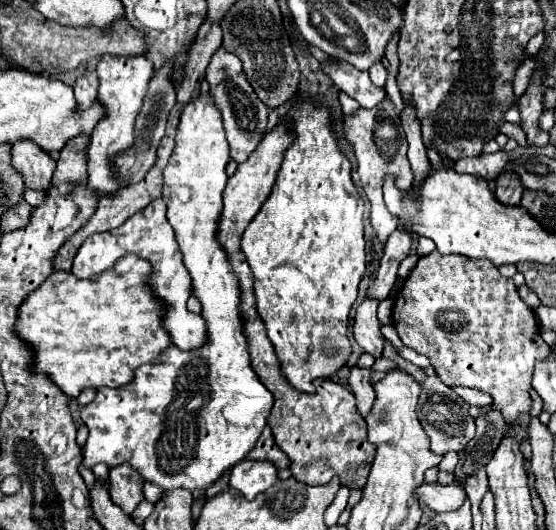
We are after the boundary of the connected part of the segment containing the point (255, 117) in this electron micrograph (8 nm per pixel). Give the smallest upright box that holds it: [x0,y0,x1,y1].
[207,48,269,164]

